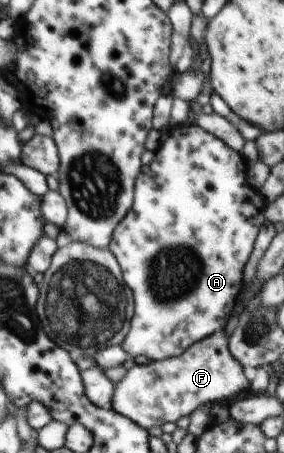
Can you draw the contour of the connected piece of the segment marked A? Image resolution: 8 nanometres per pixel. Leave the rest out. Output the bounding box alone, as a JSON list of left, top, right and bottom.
[108,124,267,361]

